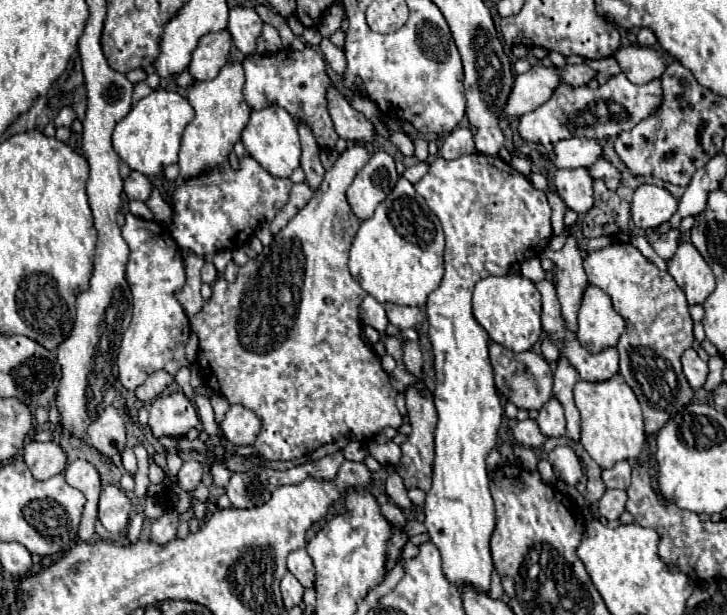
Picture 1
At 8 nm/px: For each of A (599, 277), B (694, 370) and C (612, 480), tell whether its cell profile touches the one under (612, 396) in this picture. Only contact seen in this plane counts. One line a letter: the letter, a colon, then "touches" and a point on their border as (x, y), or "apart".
A: touches (636, 399)
B: apart
C: touches (617, 463)

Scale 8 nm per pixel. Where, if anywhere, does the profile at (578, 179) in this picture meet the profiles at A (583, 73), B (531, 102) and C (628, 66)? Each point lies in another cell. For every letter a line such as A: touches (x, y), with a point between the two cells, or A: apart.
A: apart
B: apart
C: apart

